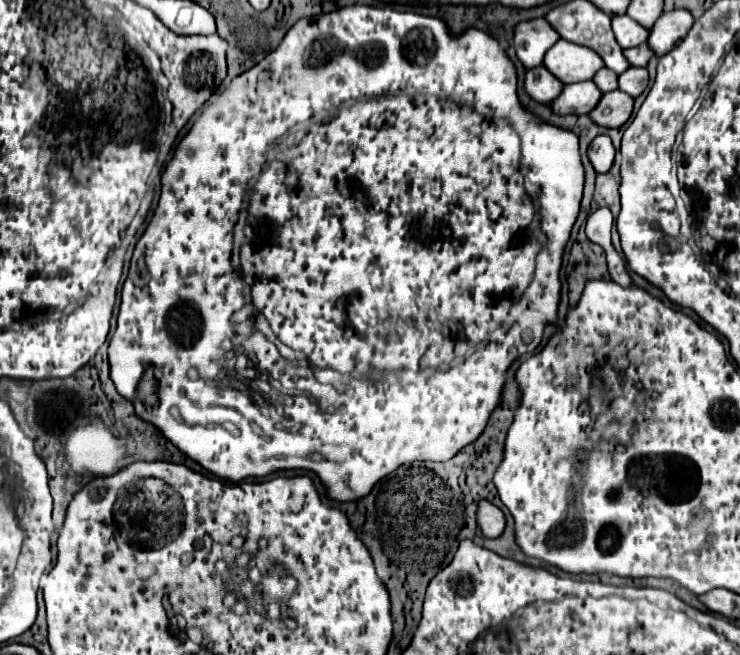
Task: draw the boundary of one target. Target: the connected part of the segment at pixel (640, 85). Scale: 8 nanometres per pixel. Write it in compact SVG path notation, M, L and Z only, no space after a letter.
M630 67L622 75L618 75L618 89L628 93L630 97L638 97L646 87L648 87L646 67Z

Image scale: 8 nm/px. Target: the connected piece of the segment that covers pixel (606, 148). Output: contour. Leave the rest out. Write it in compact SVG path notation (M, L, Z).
M598 135L588 147L588 159L598 173L606 173L614 161L614 145L608 135Z

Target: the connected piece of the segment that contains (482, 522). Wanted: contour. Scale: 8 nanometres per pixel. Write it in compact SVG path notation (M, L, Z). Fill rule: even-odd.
M486 499L478 501L476 521L478 521L478 527L482 529L482 533L486 537L498 537L504 531L504 525L506 525L504 513L496 505L486 501Z

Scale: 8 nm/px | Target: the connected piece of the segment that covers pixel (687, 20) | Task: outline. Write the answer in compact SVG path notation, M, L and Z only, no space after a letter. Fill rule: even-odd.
M686 9L662 13L660 19L654 23L654 27L650 29L650 37L648 37L648 45L654 51L654 55L662 57L668 51L672 51L672 47L680 43L682 37L688 33L692 23L694 19Z

